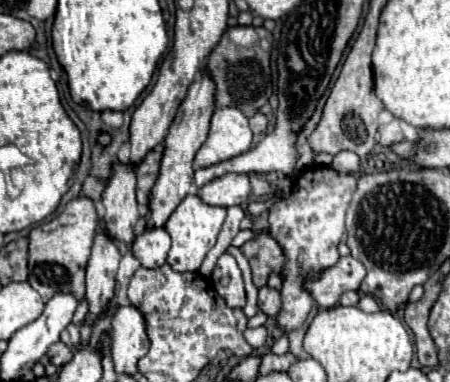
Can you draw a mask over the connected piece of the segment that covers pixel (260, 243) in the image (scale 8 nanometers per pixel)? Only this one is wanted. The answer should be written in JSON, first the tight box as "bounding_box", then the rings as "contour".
{"bounding_box":[242,232,288,288],"contour":[[[258,232],[252,240],[248,240],[242,248],[244,256],[250,262],[254,286],[262,288],[268,282],[268,276],[274,272],[284,278],[284,266],[288,262],[284,248],[270,232]]]}

